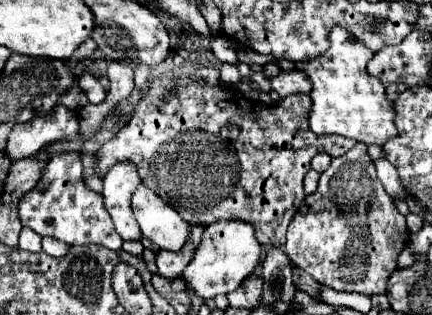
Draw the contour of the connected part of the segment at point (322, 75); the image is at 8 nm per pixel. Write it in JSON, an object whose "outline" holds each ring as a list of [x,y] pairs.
{"outline":[[[338,27],[330,33],[332,47],[316,59],[306,63],[296,63],[298,71],[304,71],[312,81],[312,111],[310,111],[310,129],[316,135],[342,135],[366,145],[384,145],[390,137],[398,135],[394,125],[394,103],[386,101],[384,85],[370,77],[366,71],[368,61],[374,57],[366,45],[350,41],[348,33]]]}

